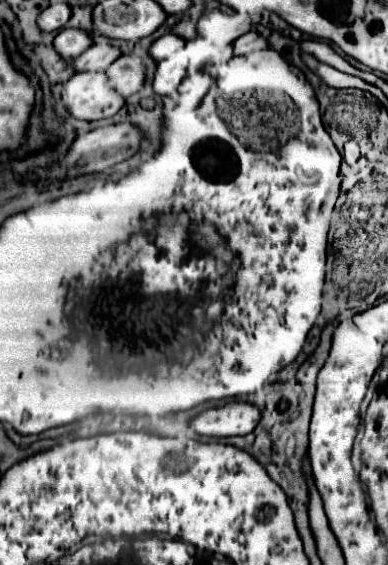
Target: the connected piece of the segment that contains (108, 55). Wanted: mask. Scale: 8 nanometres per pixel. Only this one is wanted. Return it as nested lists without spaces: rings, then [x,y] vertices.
[[[93,45],[85,53],[77,55],[73,59],[73,69],[75,73],[85,73],[85,71],[103,71],[107,69],[115,59],[119,57],[119,49],[113,45]]]

